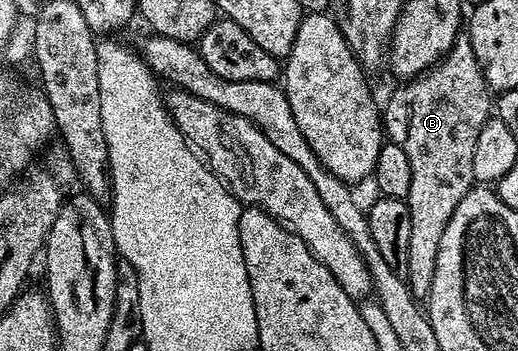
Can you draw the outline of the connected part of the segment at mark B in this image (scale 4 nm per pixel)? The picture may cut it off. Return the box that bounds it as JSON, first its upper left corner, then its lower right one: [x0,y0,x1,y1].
[383,37,495,297]

